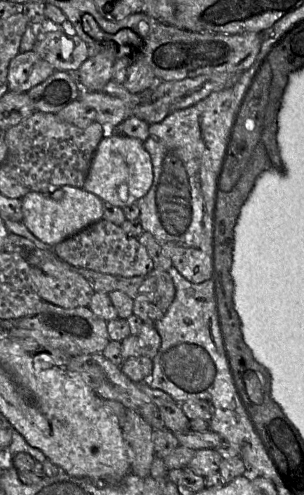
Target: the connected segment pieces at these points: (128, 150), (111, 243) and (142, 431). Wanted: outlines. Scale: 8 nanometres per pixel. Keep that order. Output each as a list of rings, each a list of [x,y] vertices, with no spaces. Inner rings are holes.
[[[112,132],[111,136],[104,137],[99,143],[83,189],[103,202],[123,208],[147,194],[153,183],[153,166],[142,141]]]
[[[102,218],[53,247],[58,258],[72,267],[123,277],[141,276],[154,269],[154,263],[138,238],[129,236],[121,226]]]
[[[127,409],[122,419],[122,433],[129,447],[131,473],[139,477],[150,476],[154,460],[153,428],[143,417],[132,409]]]

